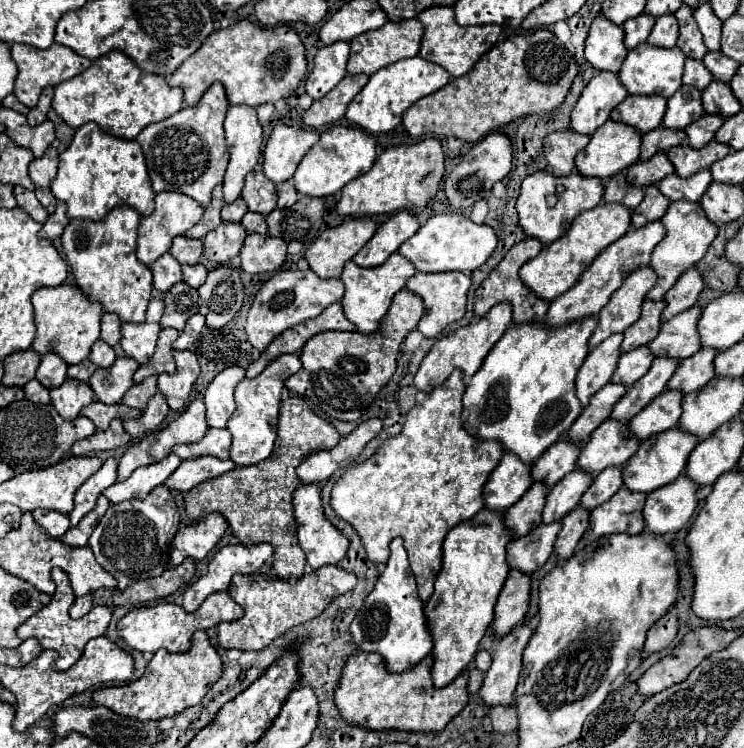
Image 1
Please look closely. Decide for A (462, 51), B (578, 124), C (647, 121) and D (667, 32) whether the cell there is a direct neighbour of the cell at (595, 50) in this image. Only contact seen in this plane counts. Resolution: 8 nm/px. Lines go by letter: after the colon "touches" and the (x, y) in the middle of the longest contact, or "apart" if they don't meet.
A: apart
B: touches (607, 71)
C: apart
D: apart

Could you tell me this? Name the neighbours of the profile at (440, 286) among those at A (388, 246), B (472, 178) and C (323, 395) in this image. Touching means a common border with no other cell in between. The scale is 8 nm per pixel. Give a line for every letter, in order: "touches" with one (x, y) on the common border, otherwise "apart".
A: apart
B: apart
C: touches (422, 302)

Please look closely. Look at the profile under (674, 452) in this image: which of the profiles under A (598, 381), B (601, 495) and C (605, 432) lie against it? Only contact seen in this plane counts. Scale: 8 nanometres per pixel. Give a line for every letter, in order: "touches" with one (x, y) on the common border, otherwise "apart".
A: apart
B: touches (621, 477)
C: touches (631, 456)

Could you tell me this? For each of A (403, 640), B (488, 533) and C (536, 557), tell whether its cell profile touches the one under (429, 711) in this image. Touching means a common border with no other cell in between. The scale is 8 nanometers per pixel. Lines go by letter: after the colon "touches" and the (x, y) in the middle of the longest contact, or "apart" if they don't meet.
A: touches (385, 666)
B: touches (432, 679)
C: apart

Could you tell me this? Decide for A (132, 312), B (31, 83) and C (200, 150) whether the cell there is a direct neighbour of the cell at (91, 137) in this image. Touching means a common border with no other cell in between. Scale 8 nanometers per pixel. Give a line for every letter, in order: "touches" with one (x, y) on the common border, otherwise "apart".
A: touches (108, 213)
B: apart
C: touches (145, 165)

